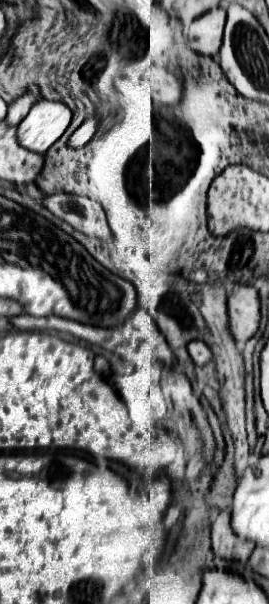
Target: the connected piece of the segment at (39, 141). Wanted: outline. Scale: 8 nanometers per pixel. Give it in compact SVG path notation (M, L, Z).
M43 100L35 104L25 120L17 126L17 138L23 148L43 154L55 144L71 122L71 110L63 102Z

